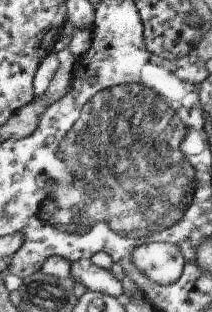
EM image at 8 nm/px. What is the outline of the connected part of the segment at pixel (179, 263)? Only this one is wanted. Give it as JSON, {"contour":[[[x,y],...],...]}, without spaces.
{"contour":[[[146,241],[134,246],[129,253],[135,268],[151,282],[167,286],[182,273],[185,259],[176,244]]]}

